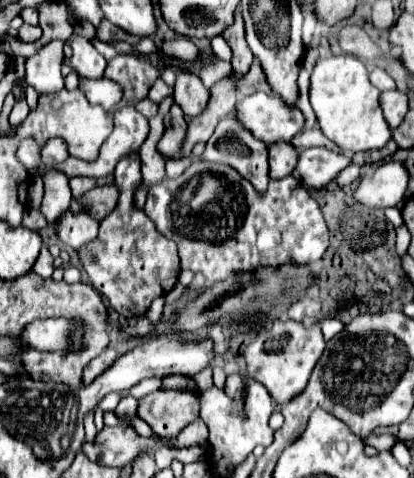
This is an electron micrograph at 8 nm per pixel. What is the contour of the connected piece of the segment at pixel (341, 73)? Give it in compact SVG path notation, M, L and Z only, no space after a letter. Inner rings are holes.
M352 55L318 59L310 85L310 103L320 121L324 135L344 151L380 149L392 137L392 131L382 115L380 91L370 83L364 63Z

